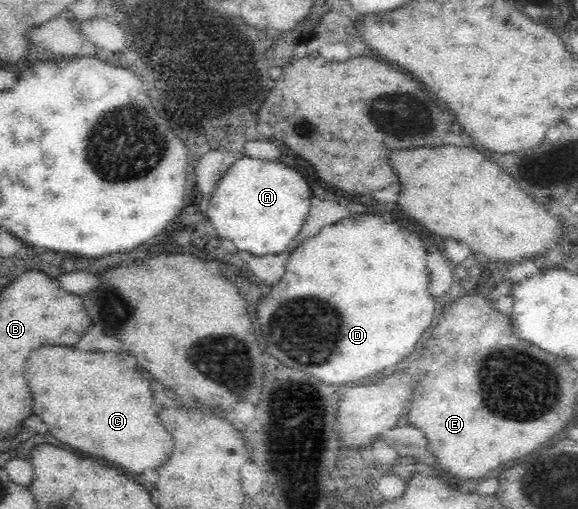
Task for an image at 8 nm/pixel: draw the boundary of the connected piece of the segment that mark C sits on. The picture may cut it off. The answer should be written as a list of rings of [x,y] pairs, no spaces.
[[[55,344],[41,346],[25,360],[25,380],[35,402],[33,414],[39,416],[59,440],[77,450],[103,456],[105,460],[111,460],[135,474],[145,468],[155,468],[161,460],[165,460],[165,456],[169,456],[169,448],[173,448],[173,444],[169,432],[165,432],[161,420],[155,416],[150,378],[143,371],[139,374],[133,368],[135,365],[131,360],[115,352],[83,352],[75,346]]]

